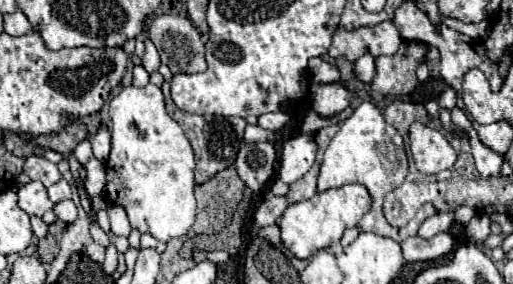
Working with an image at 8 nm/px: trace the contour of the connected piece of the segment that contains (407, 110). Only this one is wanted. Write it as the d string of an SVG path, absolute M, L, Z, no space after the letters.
M394 100L390 106L386 106L384 118L386 118L388 124L392 124L392 126L402 134L404 140L408 140L408 126L410 126L412 122L430 124L434 130L440 130L440 132L446 134L446 130L440 126L440 120L432 120L422 104L412 104L412 102Z

